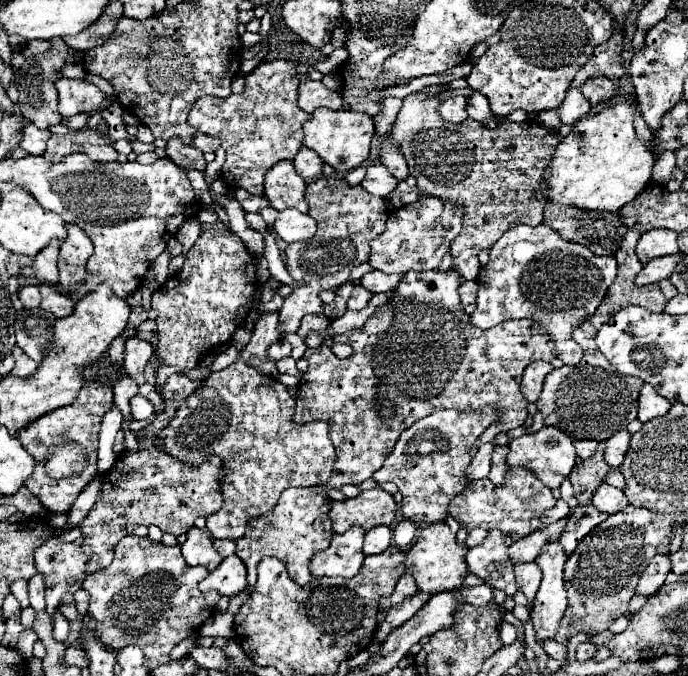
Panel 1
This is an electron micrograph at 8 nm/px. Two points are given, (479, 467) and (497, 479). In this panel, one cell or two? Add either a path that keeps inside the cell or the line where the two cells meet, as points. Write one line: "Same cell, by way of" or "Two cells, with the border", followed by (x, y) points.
Two cells, with the border (488, 478), (491, 469), (492, 453), (494, 452), (494, 449), (497, 446)

